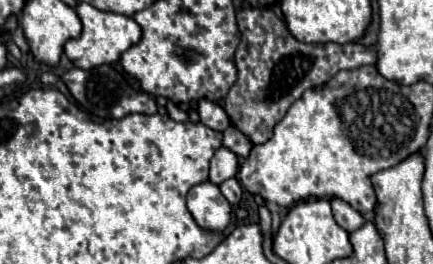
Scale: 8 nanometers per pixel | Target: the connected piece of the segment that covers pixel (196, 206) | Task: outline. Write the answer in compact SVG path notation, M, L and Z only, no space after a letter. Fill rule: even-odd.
M201 182L187 194L187 208L195 222L205 230L223 232L231 222L231 204L223 198L219 186L213 182Z

